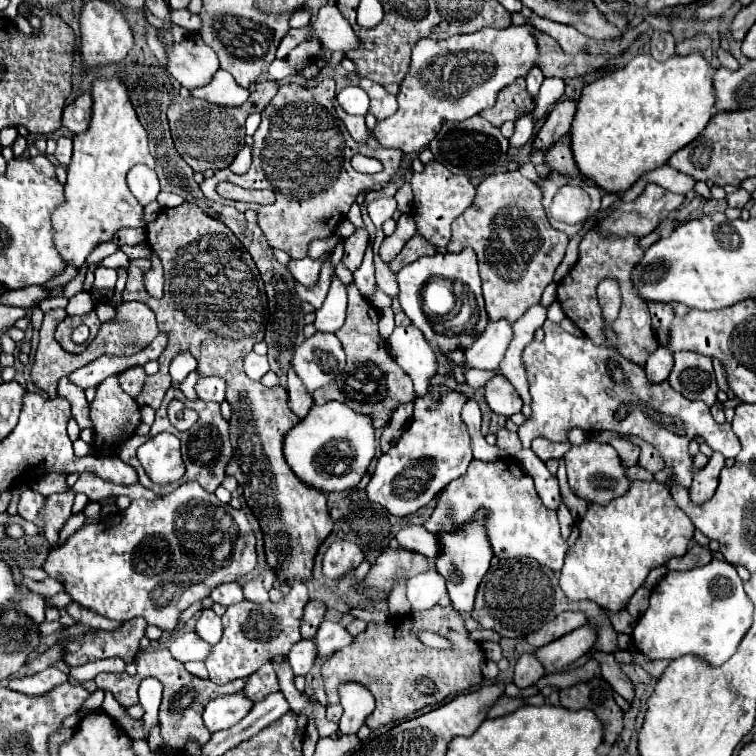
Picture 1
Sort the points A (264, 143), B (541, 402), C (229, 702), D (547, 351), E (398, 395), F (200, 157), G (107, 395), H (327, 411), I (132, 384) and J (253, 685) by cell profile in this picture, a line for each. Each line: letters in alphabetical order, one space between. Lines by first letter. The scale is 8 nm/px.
A
B D
C
E
F
G
H
I
J

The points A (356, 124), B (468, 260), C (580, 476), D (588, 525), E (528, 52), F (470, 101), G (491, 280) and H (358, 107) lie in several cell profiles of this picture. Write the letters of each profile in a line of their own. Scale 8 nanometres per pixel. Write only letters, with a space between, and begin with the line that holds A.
A
B
C
D
E F
G
H

